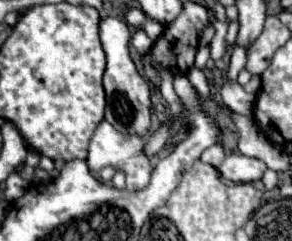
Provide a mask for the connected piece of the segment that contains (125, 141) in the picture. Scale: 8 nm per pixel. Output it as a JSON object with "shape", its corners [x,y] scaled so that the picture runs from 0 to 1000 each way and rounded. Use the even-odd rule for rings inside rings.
{"shape":[[[349,502],[336,519],[322,577],[308,585],[308,610],[301,610],[301,693],[308,693],[308,710],[336,718],[342,701],[356,701],[356,685],[390,693],[390,701],[404,701],[432,726],[432,784],[438,793],[493,784],[514,751],[521,685],[514,685],[507,651],[493,643],[493,577],[479,560],[425,560],[425,552],[397,544],[370,502]]]}

